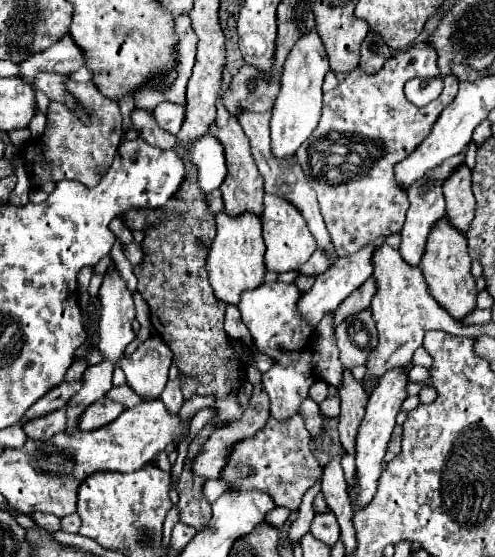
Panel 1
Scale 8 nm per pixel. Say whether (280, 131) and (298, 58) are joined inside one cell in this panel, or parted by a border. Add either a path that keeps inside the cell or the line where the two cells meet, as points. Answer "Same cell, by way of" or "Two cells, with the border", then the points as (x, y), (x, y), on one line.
Same cell, by way of (278, 130)

